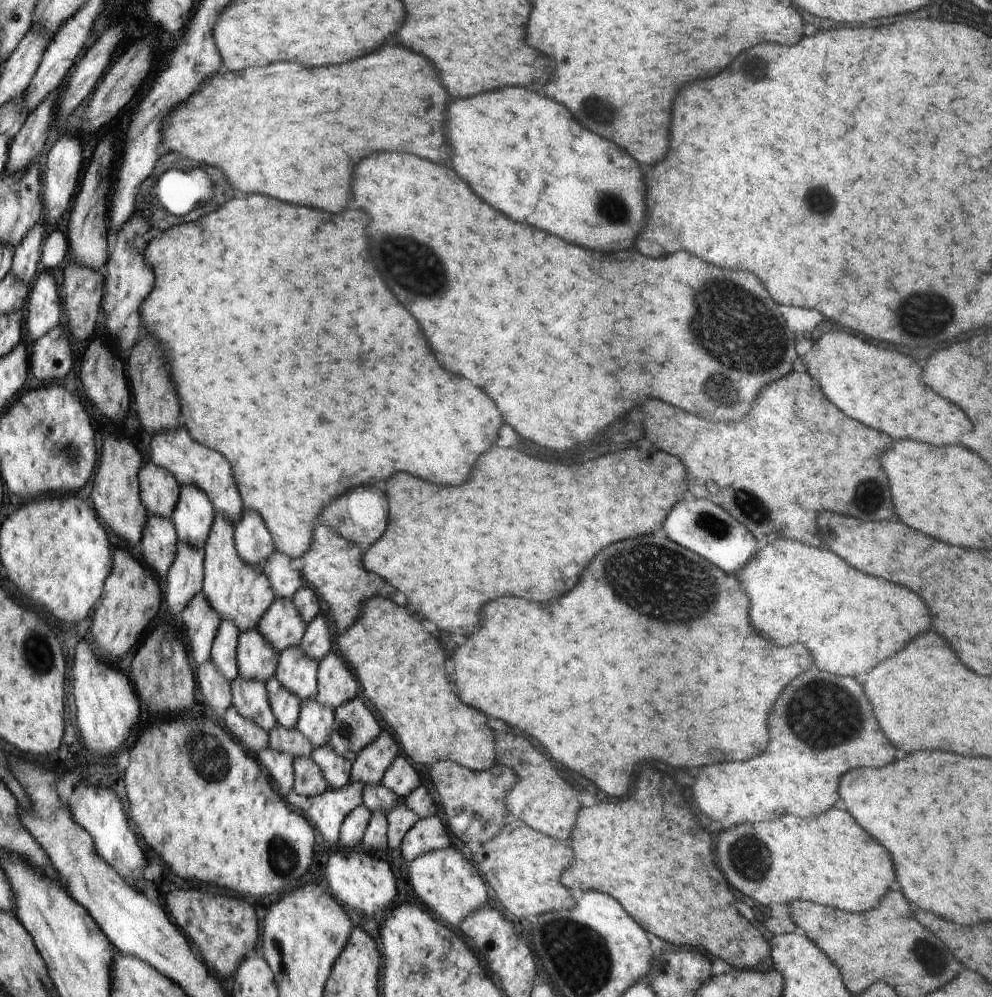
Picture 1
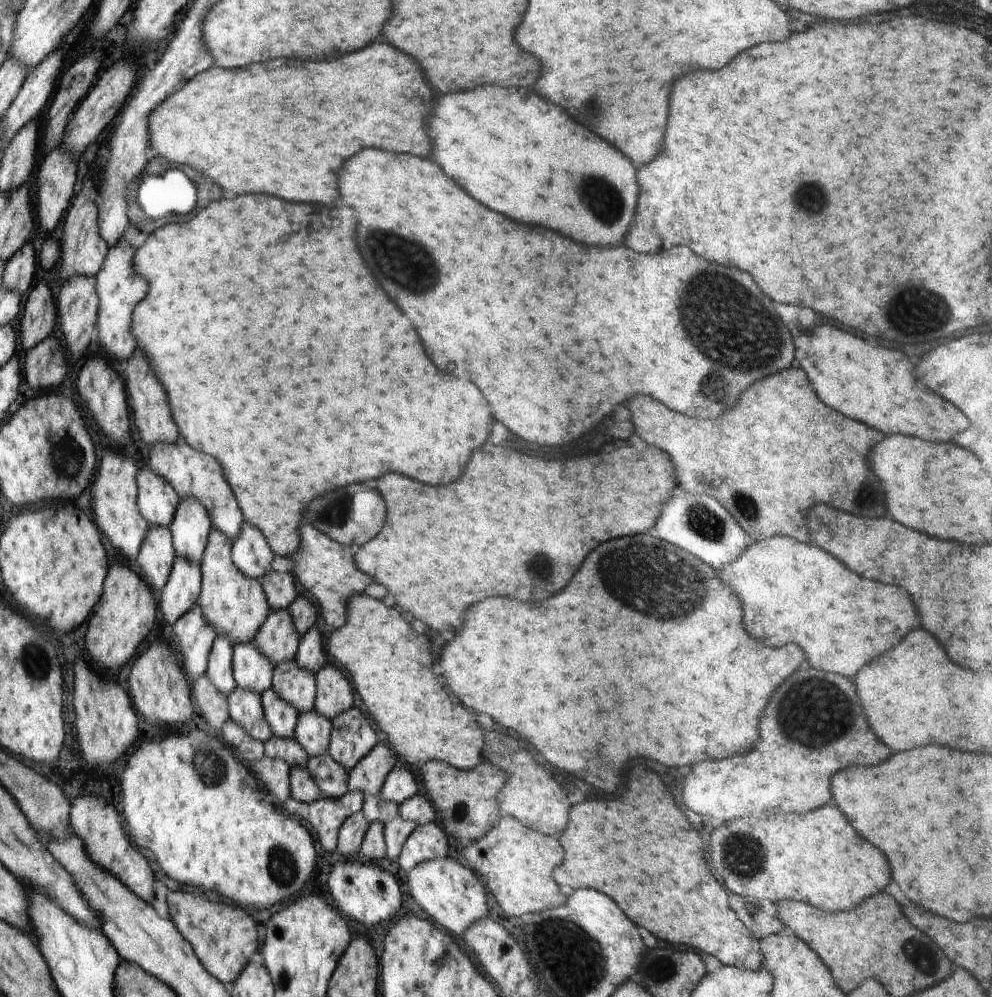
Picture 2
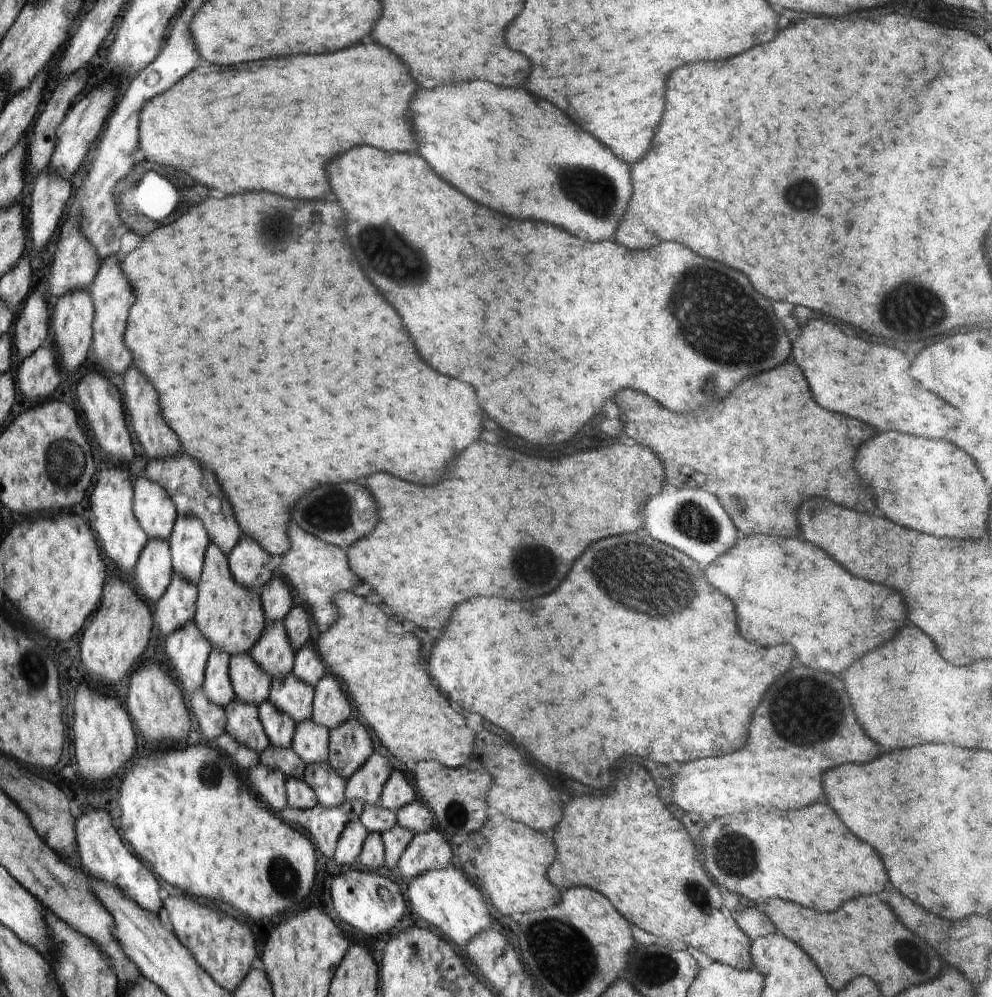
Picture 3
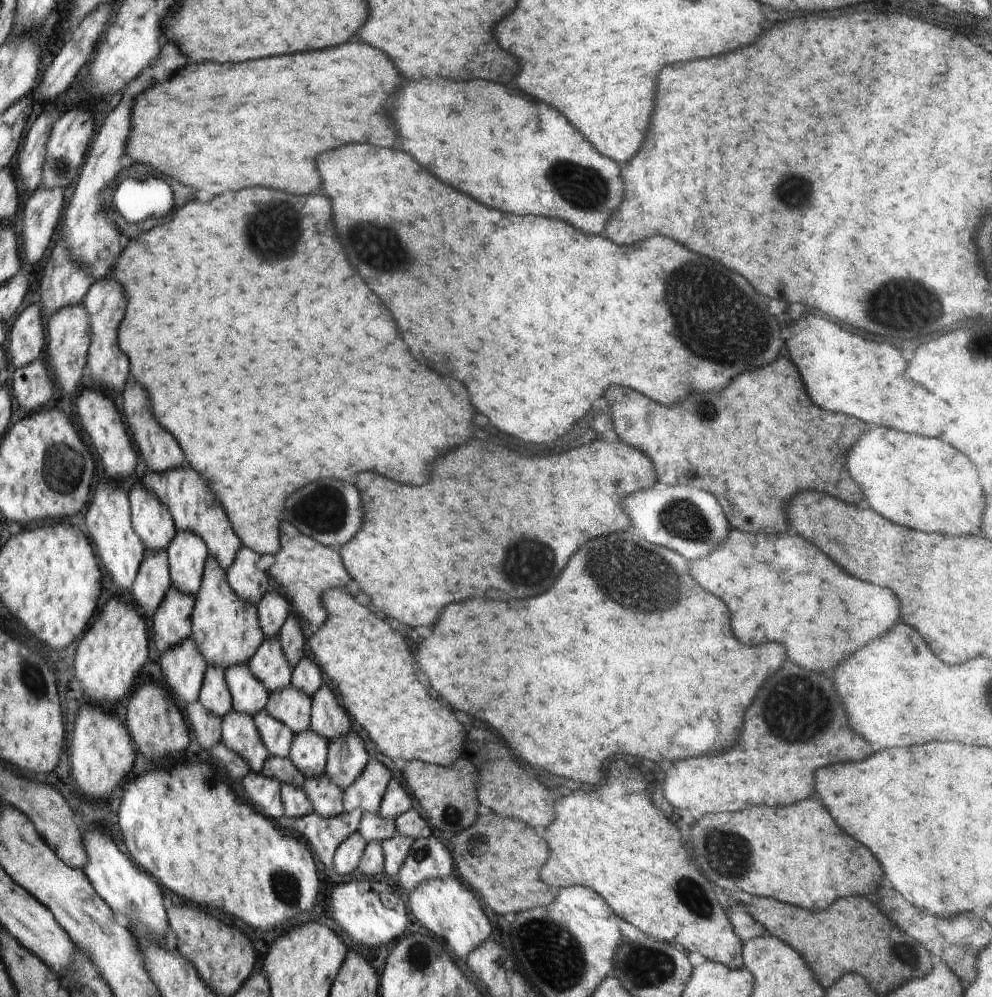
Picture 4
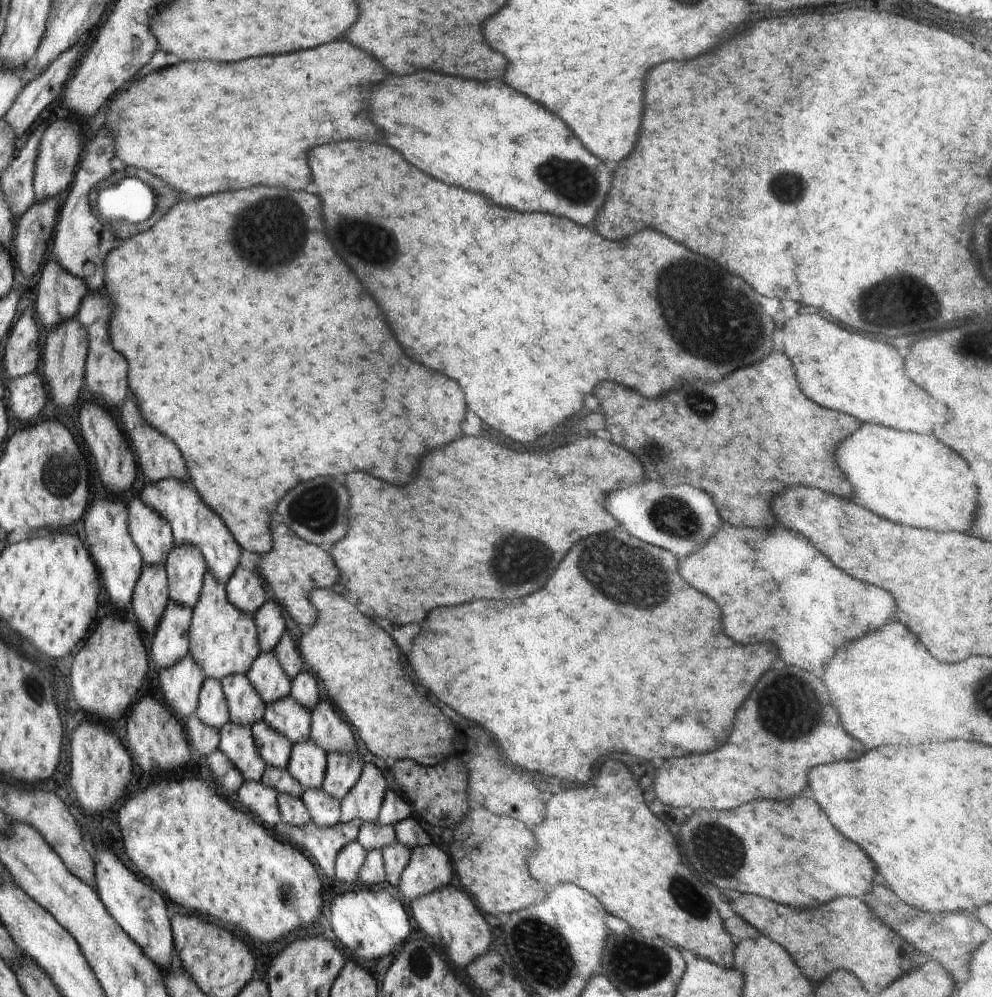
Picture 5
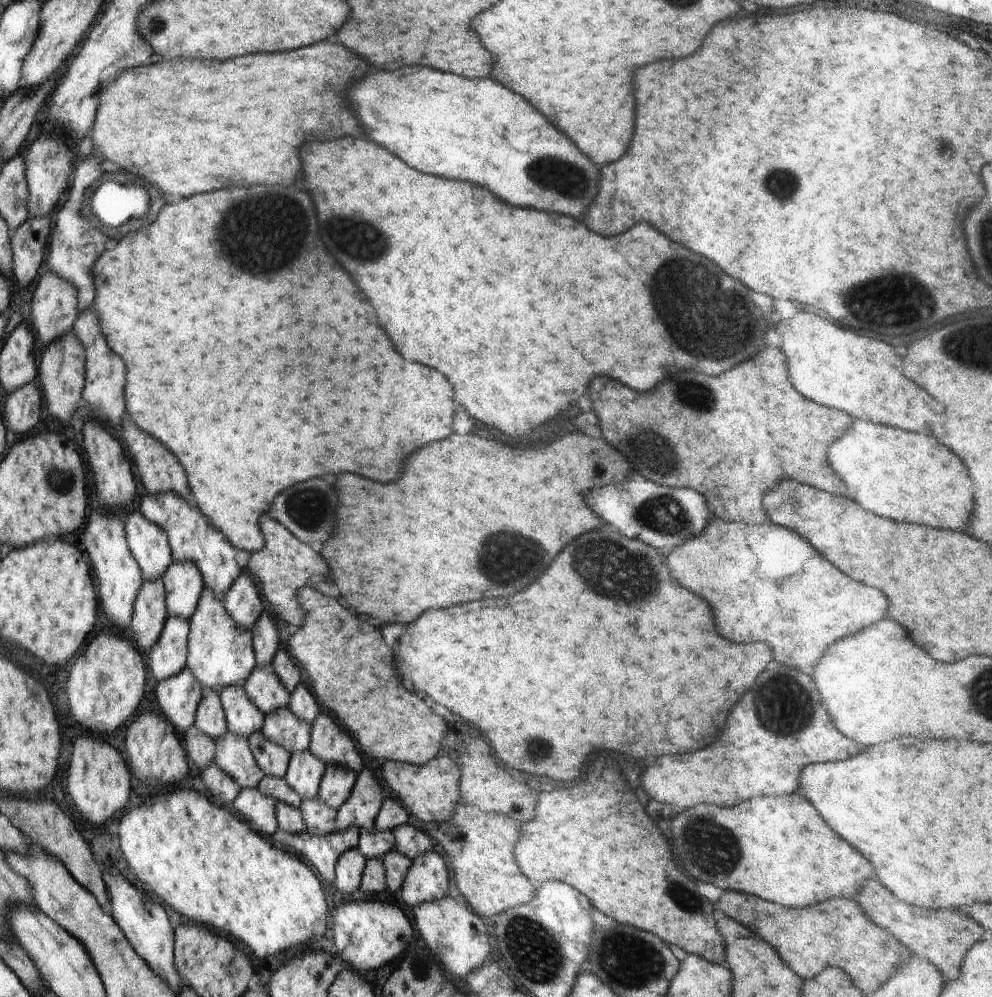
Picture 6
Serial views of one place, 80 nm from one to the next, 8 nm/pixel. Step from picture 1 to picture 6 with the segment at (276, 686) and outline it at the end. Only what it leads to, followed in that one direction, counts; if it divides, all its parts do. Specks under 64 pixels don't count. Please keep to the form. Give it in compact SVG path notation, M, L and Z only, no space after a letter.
M261 730L247 738L257 765L265 775L283 777L286 774L291 754L276 741L270 740Z

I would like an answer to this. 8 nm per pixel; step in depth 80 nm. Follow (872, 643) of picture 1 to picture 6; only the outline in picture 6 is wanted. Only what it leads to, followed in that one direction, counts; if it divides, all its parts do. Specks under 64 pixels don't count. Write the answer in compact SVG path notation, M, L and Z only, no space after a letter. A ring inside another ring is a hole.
M711 516L711 522L702 533L702 536L690 540L690 542L686 542L686 544L681 544L667 556L668 560L666 560L666 564L668 564L668 568L670 568L670 574L676 578L676 582L682 584L684 588L692 590L694 594L702 596L702 598L712 606L712 610L714 610L714 614L716 614L716 628L718 628L718 634L720 634L720 636L728 638L730 642L756 642L756 640L758 640L758 642L768 642L768 644L772 644L774 658L776 658L780 664L786 664L786 666L790 666L790 668L808 668L808 666L814 666L814 664L820 660L820 656L826 652L826 648L828 648L830 644L834 644L836 640L840 640L840 638L844 638L844 636L852 636L852 634L860 632L864 626L870 626L870 624L874 624L874 622L884 620L886 614L888 614L888 600L886 600L886 596L884 596L880 590L876 590L876 588L872 588L872 586L866 586L866 584L860 584L860 582L848 578L846 574L842 574L840 570L836 570L836 566L832 566L828 560L824 560L800 534L796 534L796 532L792 532L792 530L786 530L786 527L778 526L777 524L762 524L762 526L758 526L758 530L756 530L756 526L750 526L750 524L744 524L744 522L742 522L742 524L740 524L740 522L728 522ZM756 538L758 538L758 550L760 550L760 566L758 566L758 558L756 558L758 552L754 552L754 550L756 550Z

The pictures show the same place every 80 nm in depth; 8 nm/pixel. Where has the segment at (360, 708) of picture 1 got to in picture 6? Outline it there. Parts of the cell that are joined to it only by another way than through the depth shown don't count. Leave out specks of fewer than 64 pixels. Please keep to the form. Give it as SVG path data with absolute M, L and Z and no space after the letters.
M328 764L317 798L332 808L340 808L350 796L358 774L344 767Z

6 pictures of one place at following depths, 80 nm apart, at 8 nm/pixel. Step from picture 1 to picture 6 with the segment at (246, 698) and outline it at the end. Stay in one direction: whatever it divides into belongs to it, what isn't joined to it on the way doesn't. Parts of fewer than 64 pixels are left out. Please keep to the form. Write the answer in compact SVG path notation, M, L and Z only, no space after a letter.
M228 730L215 740L215 761L221 769L226 771L226 774L236 779L242 789L257 788L265 777L264 771L257 765L250 750L248 739Z

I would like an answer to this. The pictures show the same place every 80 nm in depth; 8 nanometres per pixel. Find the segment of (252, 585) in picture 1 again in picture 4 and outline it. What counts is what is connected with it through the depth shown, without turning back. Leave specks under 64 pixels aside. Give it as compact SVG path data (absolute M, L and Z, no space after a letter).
M214 558L206 560L202 584L195 595L191 637L208 665L220 665L224 670L232 665L246 665L255 656L266 635L258 622L258 606L240 600L228 586L224 567Z

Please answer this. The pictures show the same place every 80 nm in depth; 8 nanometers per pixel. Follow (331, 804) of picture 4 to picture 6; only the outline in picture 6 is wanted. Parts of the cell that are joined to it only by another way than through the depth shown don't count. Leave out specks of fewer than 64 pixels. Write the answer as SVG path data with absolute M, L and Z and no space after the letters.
M317 796L302 800L300 810L309 833L325 835L337 830L337 810L322 802Z

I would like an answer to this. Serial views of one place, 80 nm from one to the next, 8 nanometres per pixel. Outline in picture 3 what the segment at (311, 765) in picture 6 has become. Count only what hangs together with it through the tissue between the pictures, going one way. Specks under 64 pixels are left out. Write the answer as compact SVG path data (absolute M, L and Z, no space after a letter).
M311 719L297 724L291 748L306 766L326 762L329 752L329 730L324 726L318 726Z

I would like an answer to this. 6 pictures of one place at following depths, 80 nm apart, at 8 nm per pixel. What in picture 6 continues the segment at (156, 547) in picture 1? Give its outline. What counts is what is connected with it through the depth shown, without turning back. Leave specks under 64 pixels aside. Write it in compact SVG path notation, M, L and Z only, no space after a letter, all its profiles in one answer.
M163 577L144 579L135 602L132 620L129 622L129 632L144 653L148 653L153 644L156 644L169 616L165 600Z

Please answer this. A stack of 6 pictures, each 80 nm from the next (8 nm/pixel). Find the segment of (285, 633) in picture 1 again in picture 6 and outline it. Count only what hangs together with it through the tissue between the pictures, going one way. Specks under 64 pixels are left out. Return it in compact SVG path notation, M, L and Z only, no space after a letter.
M257 664L243 686L247 695L265 715L288 707L290 693L274 670L273 664Z

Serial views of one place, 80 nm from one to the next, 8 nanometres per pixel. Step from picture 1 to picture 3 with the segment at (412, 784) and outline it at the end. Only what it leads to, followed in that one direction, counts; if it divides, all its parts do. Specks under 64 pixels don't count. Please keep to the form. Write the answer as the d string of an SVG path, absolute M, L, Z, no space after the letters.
M394 769L382 790L378 804L384 810L397 812L402 806L406 806L414 800L416 800L415 788L410 785L402 772Z

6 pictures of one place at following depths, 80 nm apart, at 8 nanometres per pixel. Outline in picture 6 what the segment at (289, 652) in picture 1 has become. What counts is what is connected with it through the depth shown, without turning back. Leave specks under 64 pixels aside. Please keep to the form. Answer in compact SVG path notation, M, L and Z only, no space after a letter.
M289 706L268 713L261 731L290 754L309 748L311 724L296 717Z

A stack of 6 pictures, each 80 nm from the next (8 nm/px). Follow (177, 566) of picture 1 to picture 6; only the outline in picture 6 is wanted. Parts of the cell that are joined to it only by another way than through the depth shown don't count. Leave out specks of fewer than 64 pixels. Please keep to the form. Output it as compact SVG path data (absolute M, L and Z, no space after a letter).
M172 615L167 617L156 644L148 652L148 664L158 682L178 674L187 666L189 629L188 619Z

